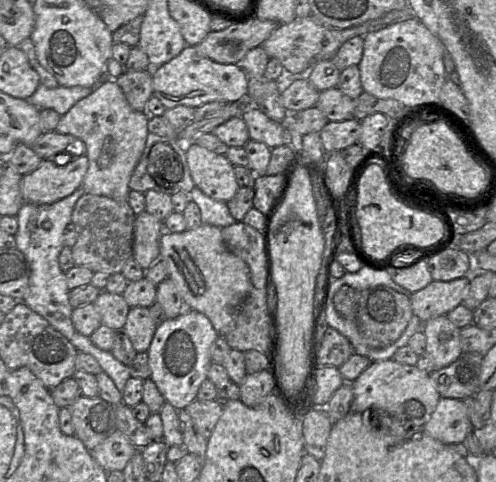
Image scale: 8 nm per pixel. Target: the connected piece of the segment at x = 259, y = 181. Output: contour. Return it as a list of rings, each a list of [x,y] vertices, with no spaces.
[[[287,173],[256,175],[254,182],[253,207],[268,215],[278,201],[287,182]]]

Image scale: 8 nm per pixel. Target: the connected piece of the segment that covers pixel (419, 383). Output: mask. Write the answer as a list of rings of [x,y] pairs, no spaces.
[[[393,359],[371,362],[351,383],[354,393],[353,411],[362,413],[368,408],[379,408],[404,423],[410,423],[411,428],[423,427],[441,398],[429,374],[416,365],[398,363]]]

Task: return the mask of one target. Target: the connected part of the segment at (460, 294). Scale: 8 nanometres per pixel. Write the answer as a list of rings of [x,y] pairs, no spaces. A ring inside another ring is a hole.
[[[471,275],[451,281],[432,280],[426,287],[411,294],[413,314],[423,323],[433,317],[447,315],[463,302],[470,278]]]

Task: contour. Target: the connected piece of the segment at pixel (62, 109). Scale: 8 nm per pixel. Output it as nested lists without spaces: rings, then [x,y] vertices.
[[[100,79],[92,87],[65,87],[59,85],[56,88],[48,88],[40,84],[29,101],[40,110],[53,109],[62,116],[79,100],[95,91],[101,85],[99,82]]]

